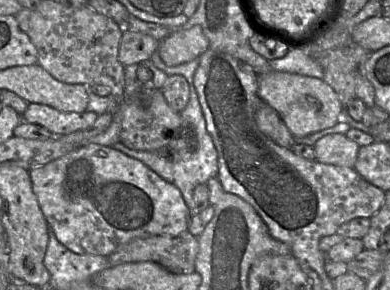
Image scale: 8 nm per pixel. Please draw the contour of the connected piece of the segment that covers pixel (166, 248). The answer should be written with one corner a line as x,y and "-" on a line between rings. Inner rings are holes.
188,230
177,236
157,235
135,238
107,257
110,266
153,261
174,274
195,272
198,237

